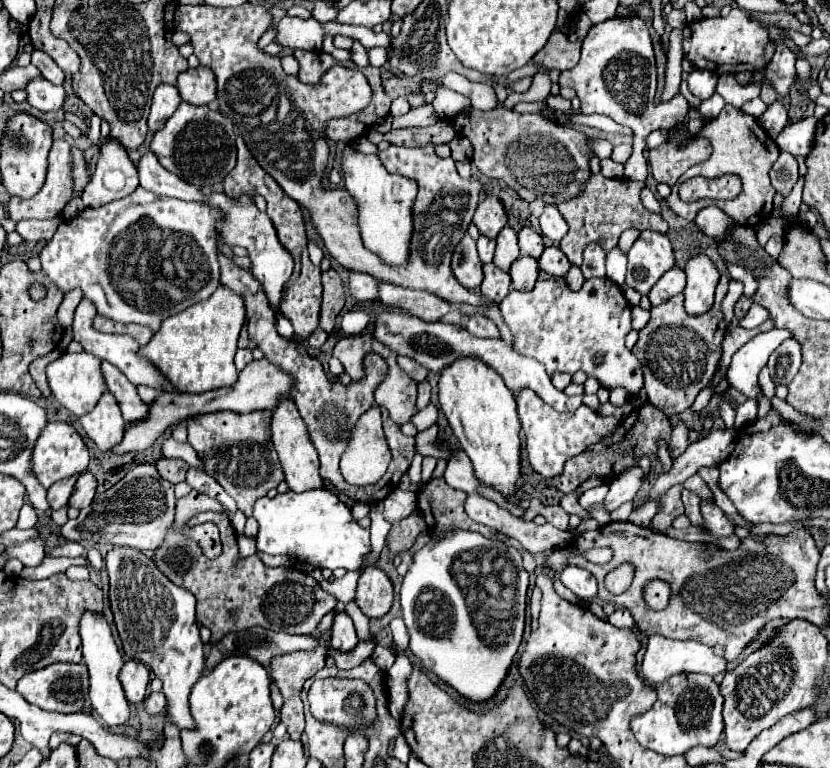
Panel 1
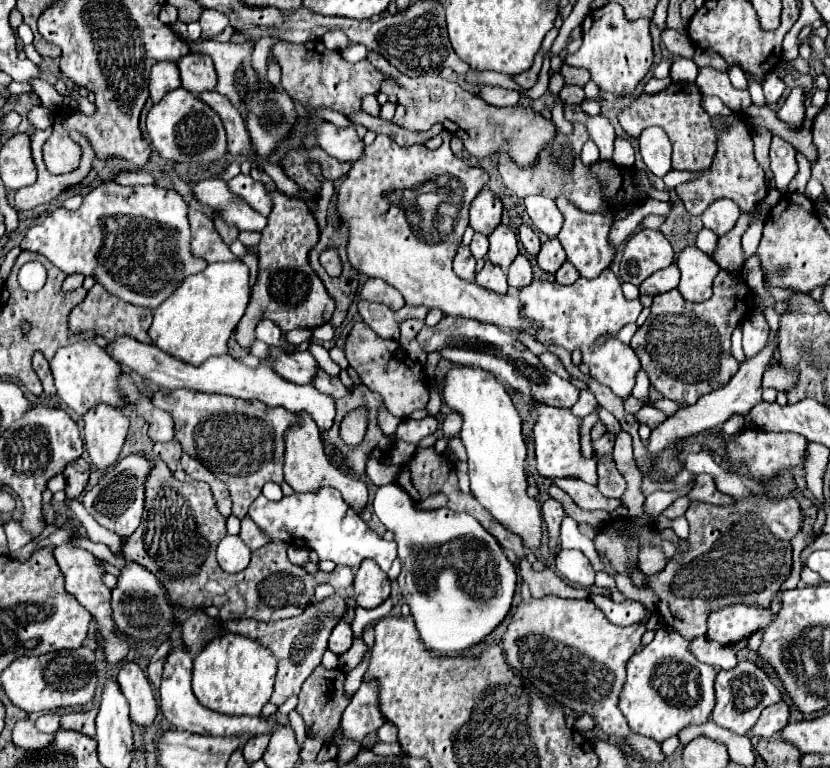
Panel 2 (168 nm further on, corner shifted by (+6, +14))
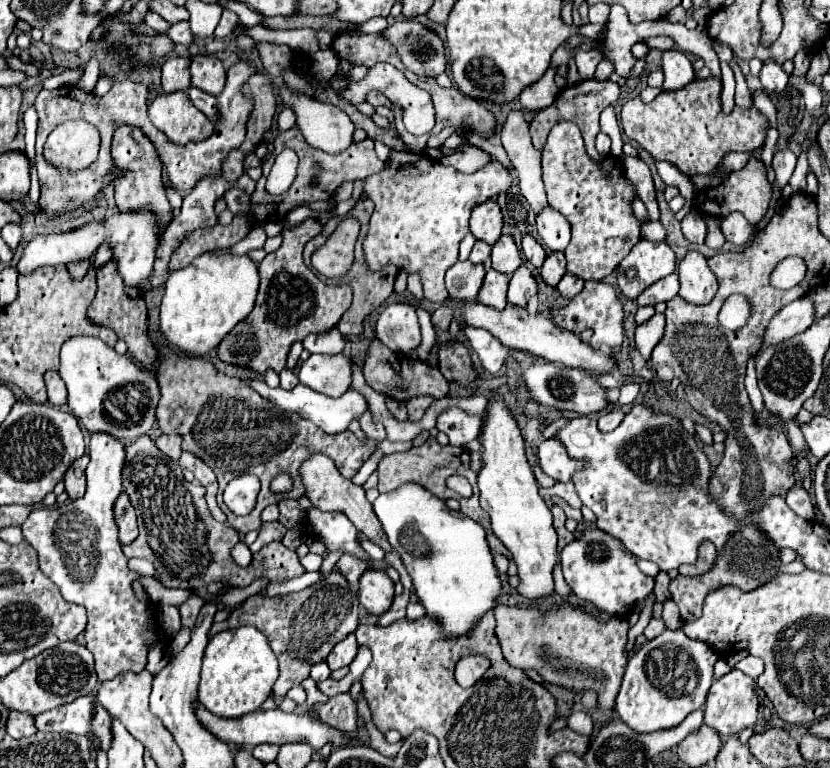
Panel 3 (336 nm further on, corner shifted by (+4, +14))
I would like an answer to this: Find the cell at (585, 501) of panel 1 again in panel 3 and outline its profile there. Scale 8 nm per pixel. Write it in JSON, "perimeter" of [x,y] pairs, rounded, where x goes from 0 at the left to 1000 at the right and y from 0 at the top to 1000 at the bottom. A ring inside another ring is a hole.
{"perimeter":[[[670,568],[655,573],[648,581],[648,596],[655,617],[672,628],[687,628],[696,609],[706,609],[706,599],[687,599],[687,591],[682,583],[677,583],[677,576]]]}

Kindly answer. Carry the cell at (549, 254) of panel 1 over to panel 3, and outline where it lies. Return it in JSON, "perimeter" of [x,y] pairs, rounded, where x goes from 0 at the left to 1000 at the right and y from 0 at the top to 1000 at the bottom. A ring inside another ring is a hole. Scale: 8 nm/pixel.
{"perimeter":[[[663,328],[653,344],[653,362],[658,370],[670,372],[675,362],[682,357],[682,336],[680,328]]]}

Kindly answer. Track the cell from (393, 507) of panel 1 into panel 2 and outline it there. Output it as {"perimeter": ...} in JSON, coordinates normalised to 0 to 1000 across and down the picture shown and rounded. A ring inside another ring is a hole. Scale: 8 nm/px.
{"perimeter":[[[475,628],[455,635],[448,661],[465,690],[475,695],[475,706],[480,708],[480,729],[484,732],[480,763],[484,768],[487,784],[496,794],[508,836],[525,852],[557,849],[581,836],[612,799],[622,766],[622,740],[612,732],[598,701],[588,695],[578,685],[578,680],[561,667],[547,667],[542,661],[501,661],[499,651]]]}

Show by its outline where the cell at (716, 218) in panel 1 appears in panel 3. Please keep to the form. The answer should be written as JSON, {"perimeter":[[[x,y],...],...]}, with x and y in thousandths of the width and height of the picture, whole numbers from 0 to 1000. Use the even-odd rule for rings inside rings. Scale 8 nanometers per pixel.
{"perimeter":[[[882,276],[880,281],[867,284],[867,299],[877,315],[892,320],[892,318],[901,315],[901,310],[908,302],[908,294],[901,292],[892,276]]]}

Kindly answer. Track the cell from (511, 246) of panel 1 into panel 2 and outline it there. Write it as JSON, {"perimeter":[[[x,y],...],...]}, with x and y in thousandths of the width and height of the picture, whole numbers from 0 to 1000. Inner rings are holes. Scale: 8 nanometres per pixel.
{"perimeter":[[[602,292],[602,294],[590,305],[588,339],[593,339],[593,344],[602,346],[602,349],[610,354],[612,346],[619,341],[622,333],[624,333],[624,313],[622,313],[622,305],[617,302],[614,294]]]}

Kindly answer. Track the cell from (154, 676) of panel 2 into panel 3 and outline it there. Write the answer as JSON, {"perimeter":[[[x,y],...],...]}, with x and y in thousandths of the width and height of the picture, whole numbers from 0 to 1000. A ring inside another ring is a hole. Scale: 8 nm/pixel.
{"perimeter":[[[400,745],[373,766],[357,773],[345,773],[342,779],[320,779],[316,773],[299,779],[294,786],[277,797],[275,807],[255,813],[253,831],[265,820],[289,815],[308,815],[316,826],[320,826],[325,844],[337,862],[337,883],[330,891],[330,909],[342,909],[352,893],[364,891],[364,885],[373,880],[376,865],[390,862],[398,846],[410,833],[414,833],[417,826],[429,820],[431,805],[431,776],[422,771],[419,758],[412,753],[412,747]]]}

